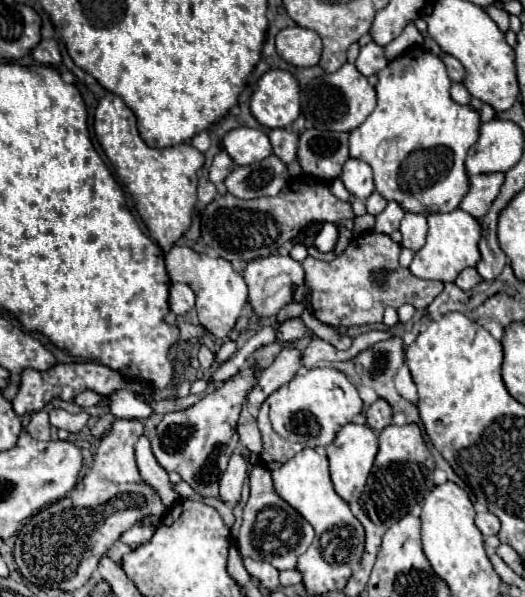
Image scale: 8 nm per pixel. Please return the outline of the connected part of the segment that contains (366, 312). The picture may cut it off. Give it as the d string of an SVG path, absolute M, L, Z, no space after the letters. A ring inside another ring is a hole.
M358 234L350 240L348 248L332 262L322 262L308 256L302 266L306 280L294 290L294 300L310 296L314 316L334 328L350 328L382 322L386 306L412 304L414 308L426 308L444 288L438 280L416 278L408 268L398 264L400 244L392 242L386 234Z

